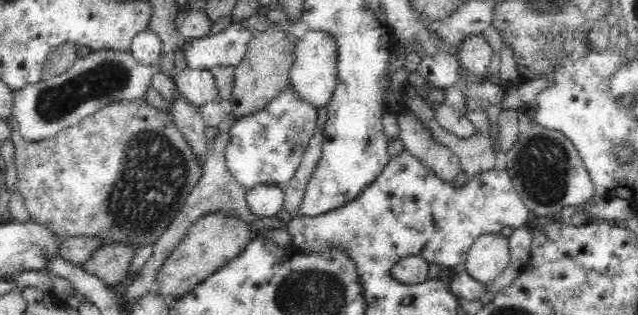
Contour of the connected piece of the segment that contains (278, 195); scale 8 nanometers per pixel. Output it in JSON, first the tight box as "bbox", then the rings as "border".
{"bbox":[245,183,284,218],"border":[[[264,183],[245,192],[245,199],[255,218],[272,218],[282,212],[284,191],[278,183]]]}

